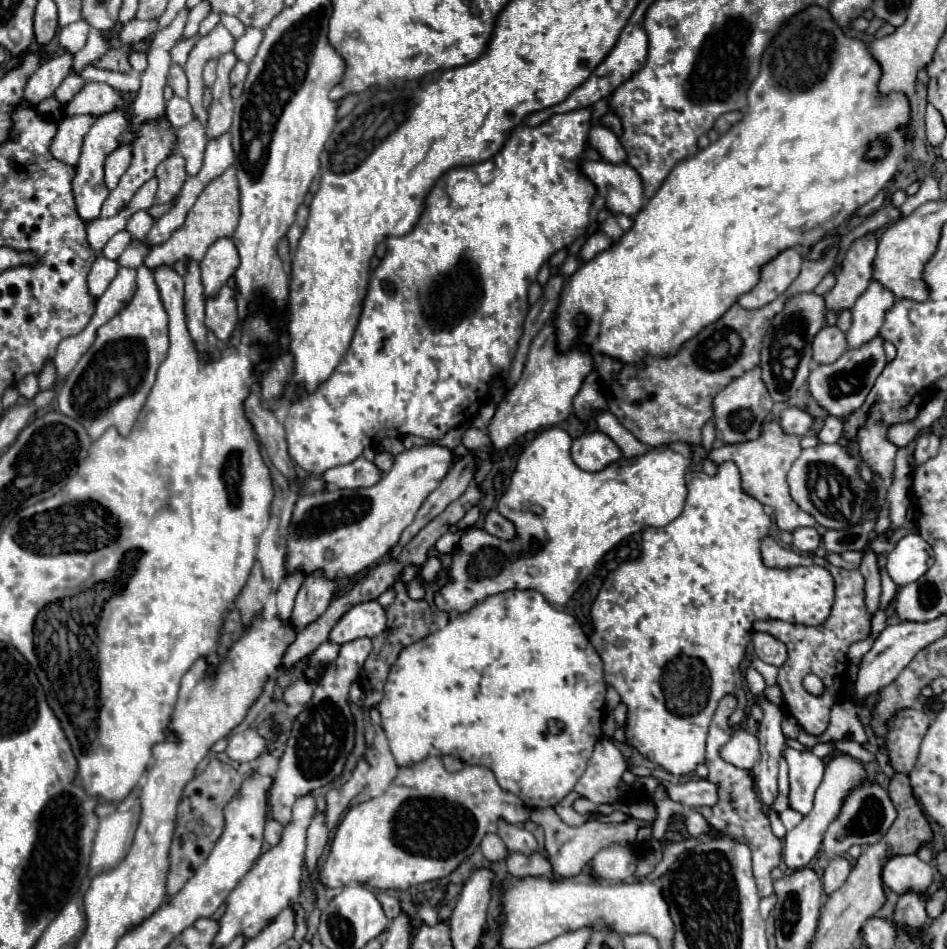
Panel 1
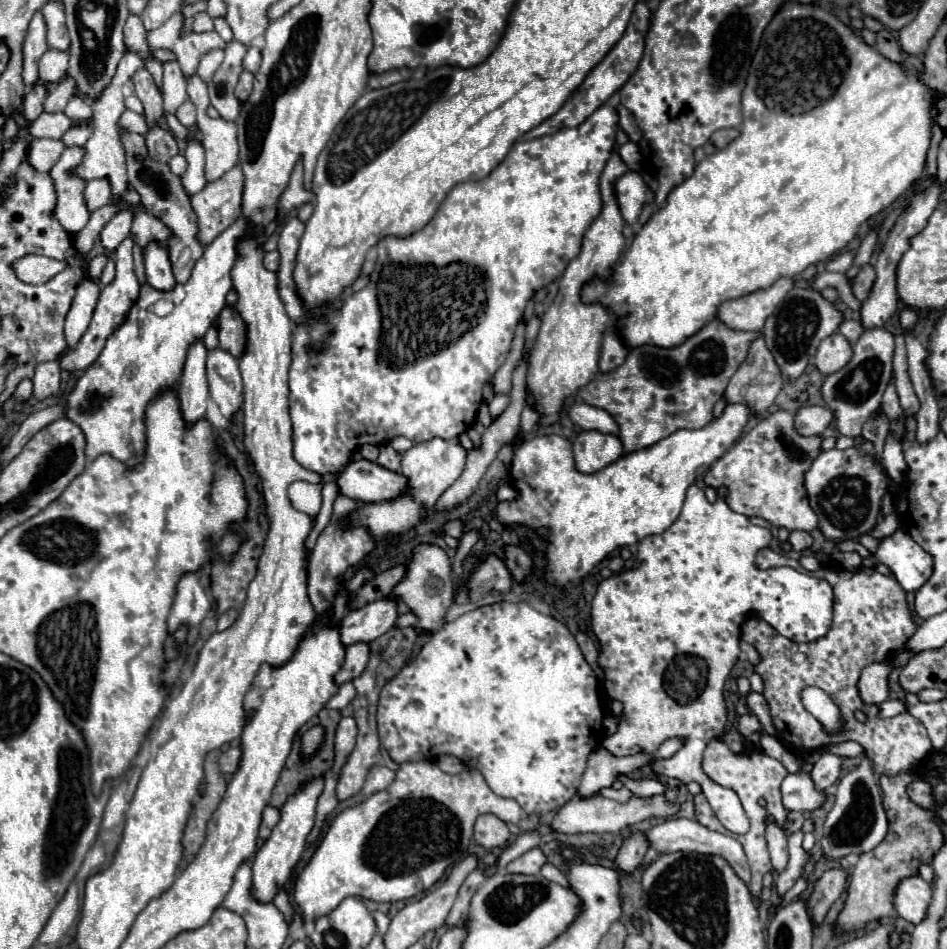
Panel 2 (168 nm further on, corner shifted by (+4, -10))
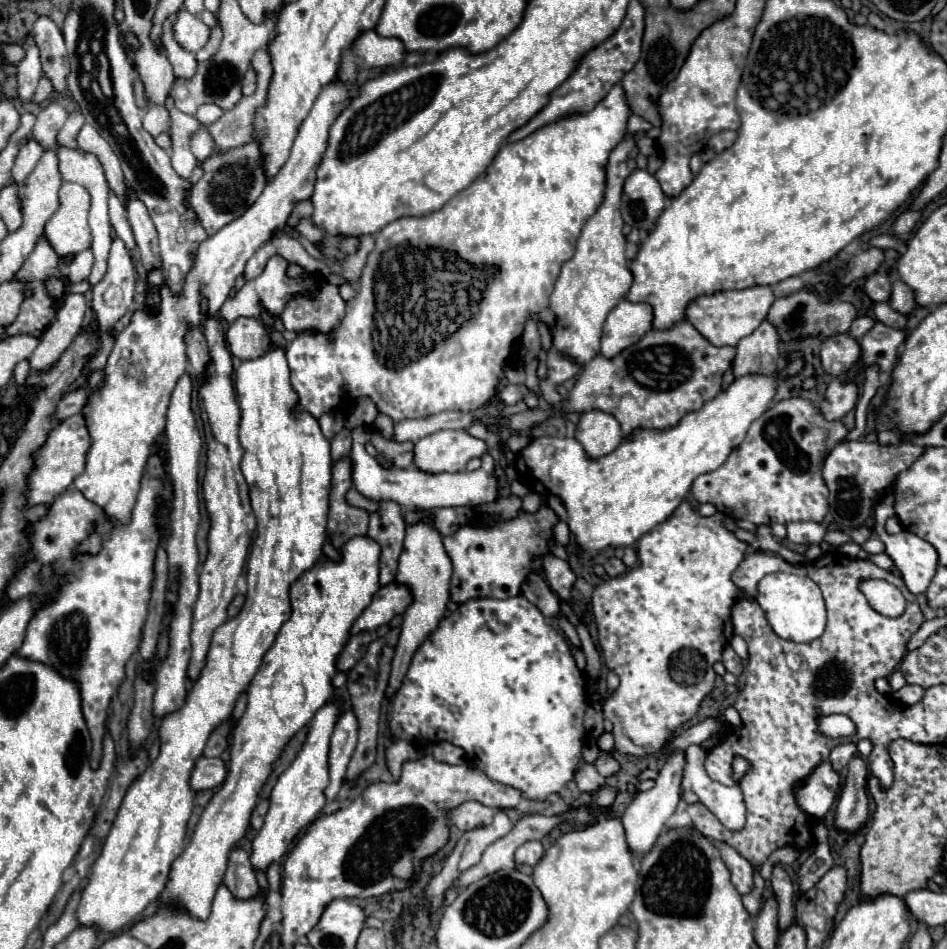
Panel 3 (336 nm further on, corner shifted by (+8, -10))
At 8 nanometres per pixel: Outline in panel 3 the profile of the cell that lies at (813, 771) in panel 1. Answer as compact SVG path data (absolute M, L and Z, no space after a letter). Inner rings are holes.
M840 744L840 746L836 746L836 748L830 752L828 762L832 764L832 768L834 768L836 772L840 772L842 768L848 766L848 762L850 762L850 758L852 758L854 754L856 754L856 744Z

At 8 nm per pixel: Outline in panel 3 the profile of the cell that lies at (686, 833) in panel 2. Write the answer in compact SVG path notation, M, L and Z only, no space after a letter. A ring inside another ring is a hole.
M720 842L720 854L724 864L728 866L730 874L732 874L732 884L740 894L748 894L752 890L752 866L748 864L748 860L744 860L730 844Z

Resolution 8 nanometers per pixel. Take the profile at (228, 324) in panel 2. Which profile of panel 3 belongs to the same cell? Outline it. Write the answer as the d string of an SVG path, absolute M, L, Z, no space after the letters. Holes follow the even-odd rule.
M240 318L232 322L226 332L226 346L230 354L240 360L252 360L256 356L262 356L270 342L286 346L286 340L280 332L268 332L264 324L260 324L260 320L256 318Z

